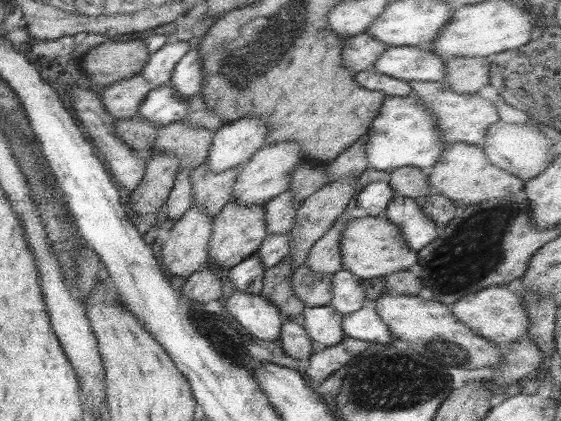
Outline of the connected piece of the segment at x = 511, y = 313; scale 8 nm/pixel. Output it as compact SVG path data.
M496 285L470 293L454 302L450 311L458 322L499 347L525 337L528 327L528 316L520 296L508 291L506 286Z

